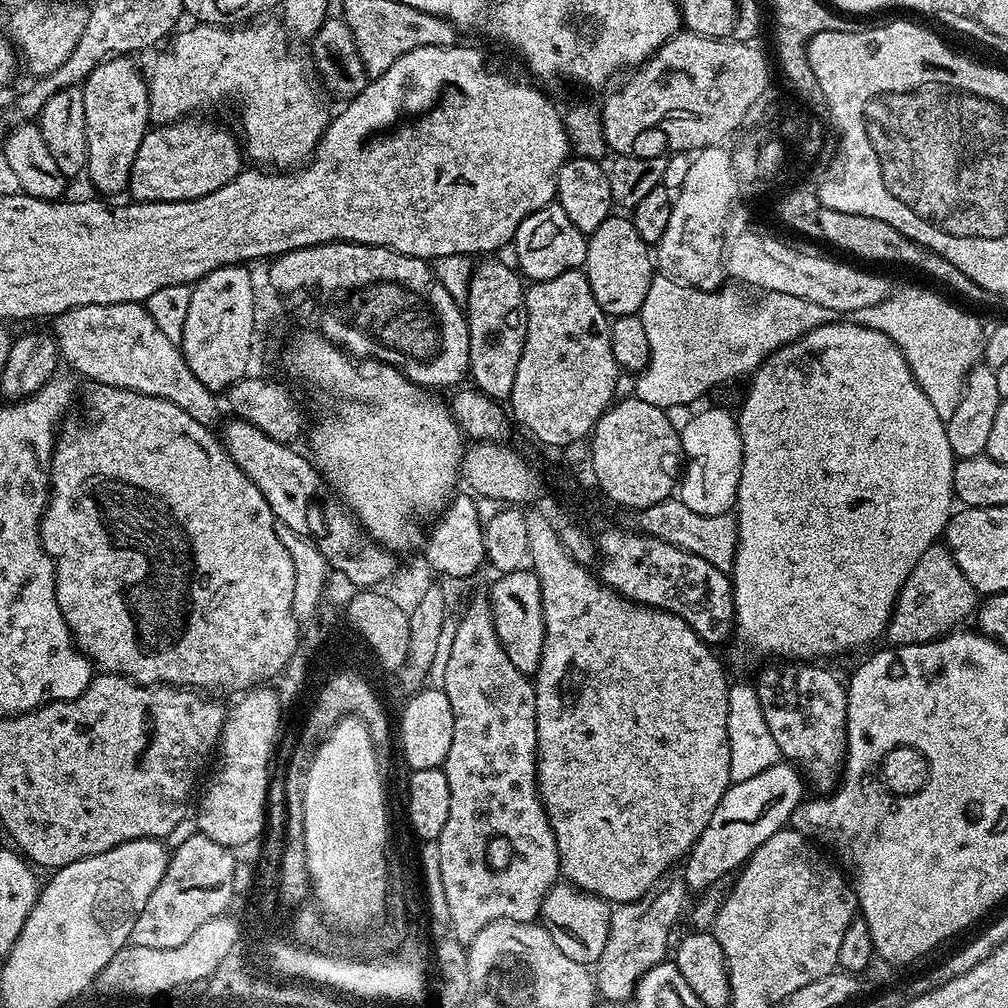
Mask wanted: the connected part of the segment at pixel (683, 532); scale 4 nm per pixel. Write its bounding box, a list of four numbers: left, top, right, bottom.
[627,498,740,573]

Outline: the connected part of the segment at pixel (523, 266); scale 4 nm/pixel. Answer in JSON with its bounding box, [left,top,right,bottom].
[514,202,588,281]

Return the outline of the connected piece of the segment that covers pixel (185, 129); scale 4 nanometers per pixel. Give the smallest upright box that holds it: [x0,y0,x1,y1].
[127,118,242,202]

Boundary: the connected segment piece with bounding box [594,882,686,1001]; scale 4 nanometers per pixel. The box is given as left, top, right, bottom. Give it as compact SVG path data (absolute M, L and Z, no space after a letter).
M680 882L670 885L669 888L663 888L661 887L655 895L643 902L622 904L612 908L609 940L606 942L606 948L602 951L600 960L594 965L594 983L597 993L603 999L605 996L608 1000L631 1001L645 974L656 964L665 963L670 952L668 928L675 926L676 919L683 912L685 915L684 892L686 893L686 888Z

